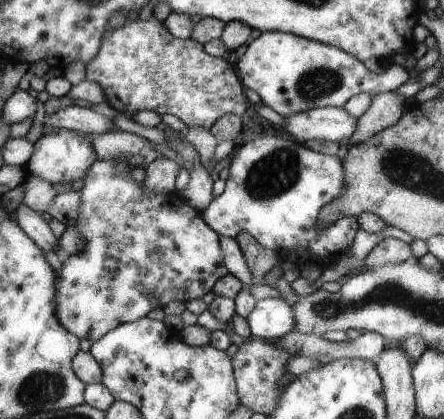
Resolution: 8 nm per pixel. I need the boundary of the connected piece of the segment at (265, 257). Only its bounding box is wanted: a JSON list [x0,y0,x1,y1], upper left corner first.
[234,231,280,284]

